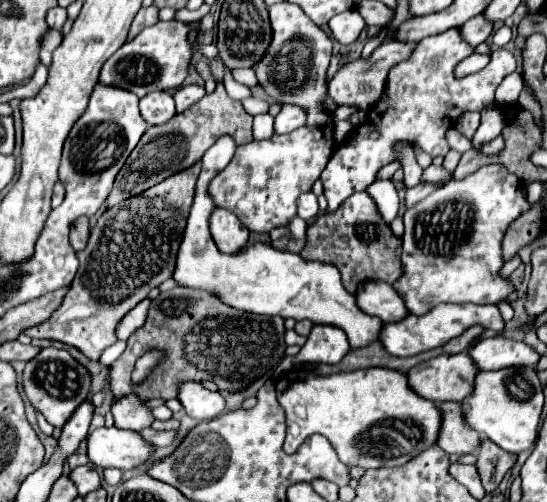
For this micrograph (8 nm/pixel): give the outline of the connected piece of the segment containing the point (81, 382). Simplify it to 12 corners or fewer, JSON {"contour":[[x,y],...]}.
{"contour":[[43,348],[23,370],[31,406],[57,428],[87,398],[89,372]]}

